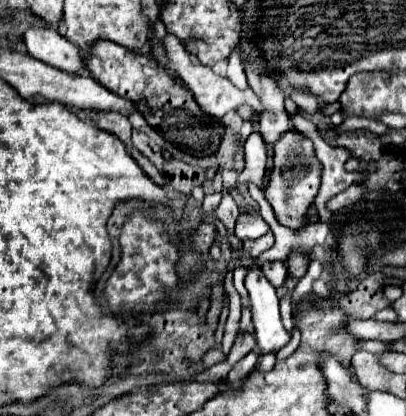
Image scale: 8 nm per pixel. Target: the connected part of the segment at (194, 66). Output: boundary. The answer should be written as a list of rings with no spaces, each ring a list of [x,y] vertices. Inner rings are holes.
[[[166,34],[160,42],[162,42],[162,46],[164,46],[164,50],[166,50],[166,56],[168,56],[166,68],[168,68],[170,72],[174,72],[174,74],[176,74],[176,78],[178,78],[178,80],[182,80],[182,84],[184,84],[184,86],[188,86],[188,88],[192,90],[192,94],[194,94],[194,98],[196,98],[196,102],[200,104],[200,108],[202,108],[206,114],[216,116],[216,118],[222,118],[226,112],[236,110],[236,108],[240,108],[242,104],[252,106],[252,110],[254,110],[256,114],[260,114],[260,112],[264,110],[262,102],[258,100],[258,96],[256,96],[250,88],[246,88],[246,90],[238,90],[238,88],[236,88],[228,78],[224,78],[224,76],[216,74],[212,68],[202,66],[202,64],[198,64],[196,60],[192,60],[192,58],[190,58],[190,54],[184,50],[182,42],[180,42],[174,34]]]

